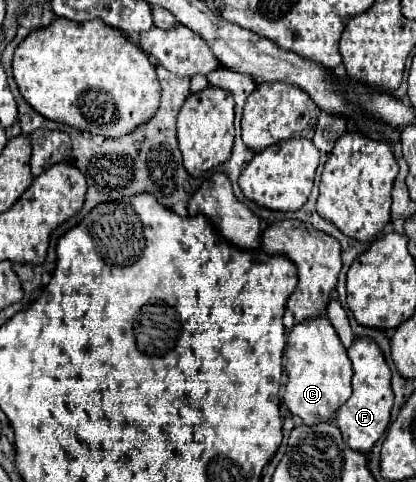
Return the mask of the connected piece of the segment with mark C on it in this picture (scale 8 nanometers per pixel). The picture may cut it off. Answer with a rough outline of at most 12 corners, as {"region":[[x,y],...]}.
{"region":[[320,315],[288,333],[284,403],[330,421],[352,393],[352,363]]}

